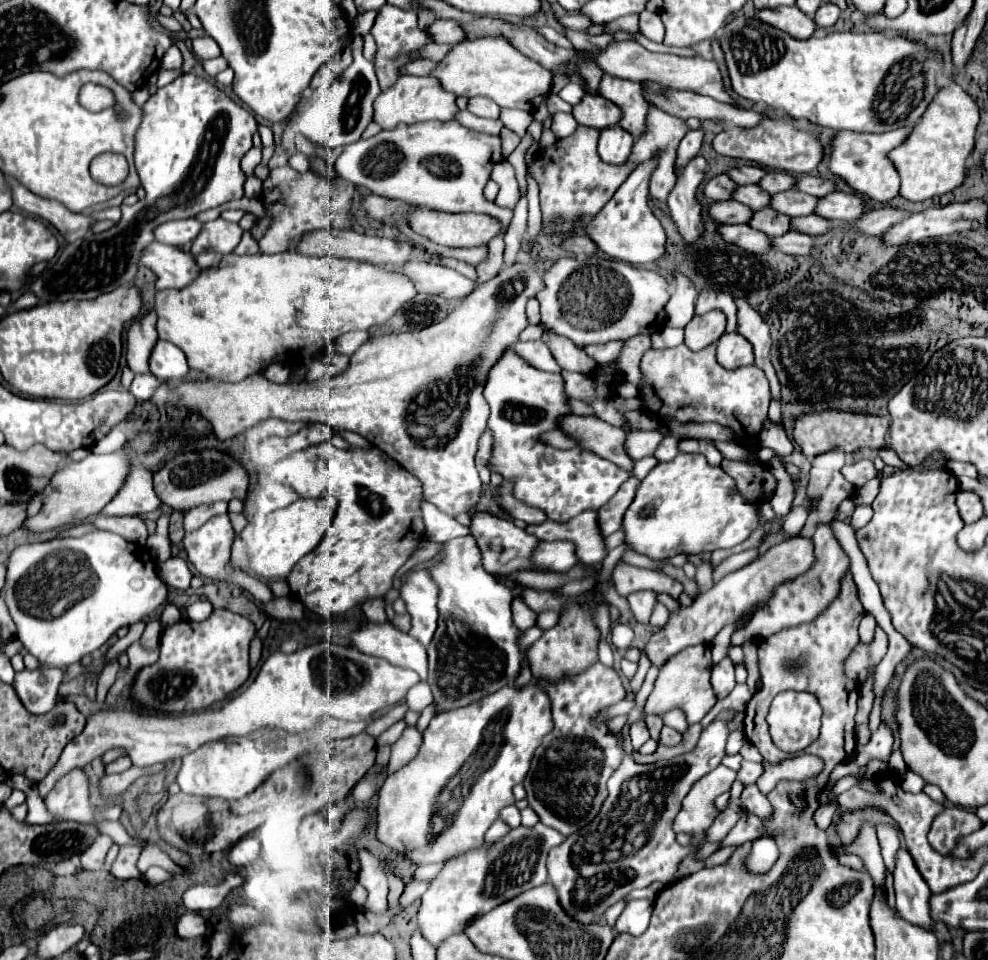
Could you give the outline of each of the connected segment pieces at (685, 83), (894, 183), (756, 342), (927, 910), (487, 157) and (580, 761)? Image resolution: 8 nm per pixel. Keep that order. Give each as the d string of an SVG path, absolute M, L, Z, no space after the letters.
M613 41L609 43L603 51L593 53L593 51L575 51L573 59L569 59L569 63L565 63L563 67L553 71L553 87L551 93L559 93L567 83L571 83L571 75L579 73L579 65L583 59L593 61L595 65L599 65L599 69L603 73L609 73L613 77L623 77L629 81L657 81L665 87L677 87L677 89L691 89L697 91L701 95L709 95L713 99L719 99L723 103L733 103L733 99L725 93L723 83L721 83L721 73L717 69L715 61L707 61L701 57L679 57L679 55L671 55L671 53L653 53L647 51L645 47L641 47L639 43L633 41Z
M901 127L889 133L853 133L853 131L841 131L835 139L833 139L833 153L831 153L831 163L829 169L831 173L843 177L859 195L869 197L873 201L879 203L887 203L889 199L893 199L895 195L899 195L899 173L893 165L893 161L889 159L889 151L903 145L907 141L907 137L911 135L913 127Z
M745 297L735 299L735 305L737 305L737 331L753 345L755 365L765 371L771 385L771 395L779 399L779 383L773 365L769 361L769 349L771 349L769 327Z
M905 847L899 849L893 881L895 881L895 897L897 897L899 915L913 925L935 931L931 907L929 907L931 891L929 891L925 879L921 877L921 873L917 871L917 867Z
M425 121L413 125L401 123L371 139L351 143L339 155L335 171L341 179L351 181L357 187L369 189L385 199L409 203L411 207L427 207L445 213L487 213L497 217L503 231L489 242L485 261L475 267L477 283L483 283L495 277L503 266L504 234L513 217L511 209L499 207L483 195L495 161L501 161L499 137L471 131L457 121Z
M595 663L585 673L567 677L555 685L541 683L551 697L555 729L543 739L533 755L529 775L523 785L527 789L527 801L539 815L541 823L569 835L589 823L605 801L605 787L609 775L621 763L623 747L621 735L613 735L605 725L593 727L591 717L605 705L613 705L625 697L625 687L615 669Z

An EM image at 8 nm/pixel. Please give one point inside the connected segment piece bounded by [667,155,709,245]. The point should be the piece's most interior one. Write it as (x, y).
(686, 209)

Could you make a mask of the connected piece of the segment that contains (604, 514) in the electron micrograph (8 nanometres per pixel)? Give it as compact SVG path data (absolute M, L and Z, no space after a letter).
M629 479L625 485L619 487L619 491L613 495L613 499L605 507L601 507L599 527L601 527L603 535L611 535L611 533L615 533L623 527L623 517L625 517L625 511L629 509L629 505L635 499L637 485L639 485L639 481Z

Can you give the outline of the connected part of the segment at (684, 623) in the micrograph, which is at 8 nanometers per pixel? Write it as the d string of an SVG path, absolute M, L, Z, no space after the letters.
M795 535L795 537L789 537L789 539L773 545L771 549L761 553L755 561L745 565L743 569L729 573L717 585L713 585L713 589L709 589L707 593L701 593L689 607L679 605L679 609L671 613L667 625L651 635L651 639L645 647L647 659L651 661L653 667L661 669L673 655L677 655L677 651L683 651L689 645L711 643L713 637L725 625L733 625L733 623L747 625L751 621L753 613L757 609L761 609L773 597L773 593L779 585L793 581L799 575L807 573L815 565L815 561L817 559L815 559L813 539Z

